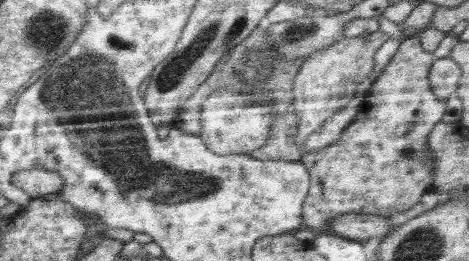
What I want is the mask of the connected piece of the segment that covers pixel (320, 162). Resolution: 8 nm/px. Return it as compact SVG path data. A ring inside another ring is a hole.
M417 36L401 41L388 66L372 84L361 103L355 120L343 130L340 138L310 154L302 154L300 162L310 171L311 187L303 204L303 225L317 233L327 232L328 224L351 213L392 216L410 210L423 194L435 190L435 157L428 151L428 139L435 126L447 115L446 104L432 91L429 76L435 63L433 54L423 49Z

